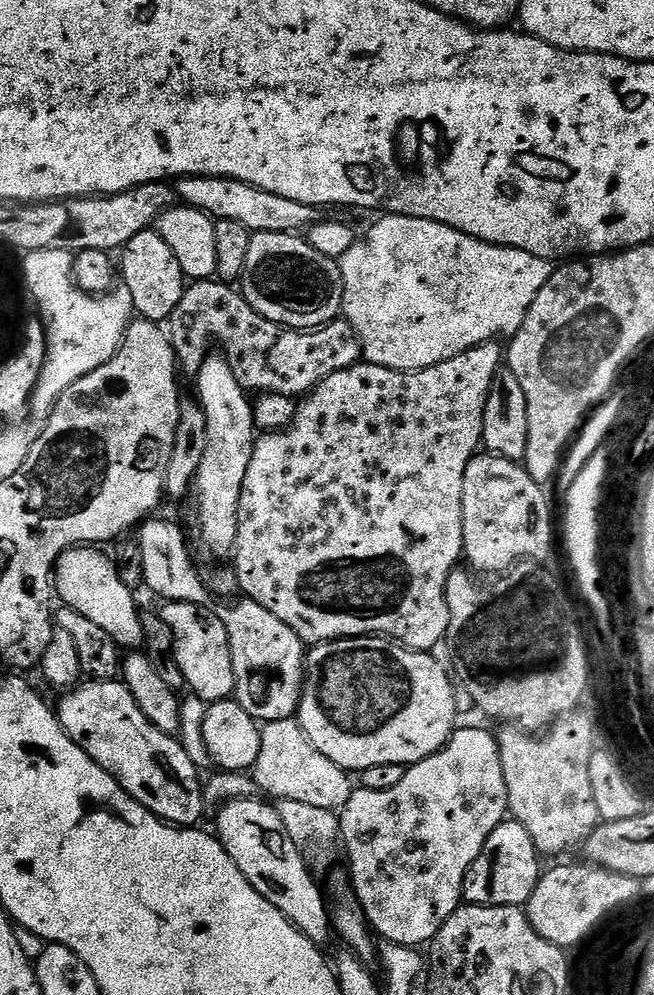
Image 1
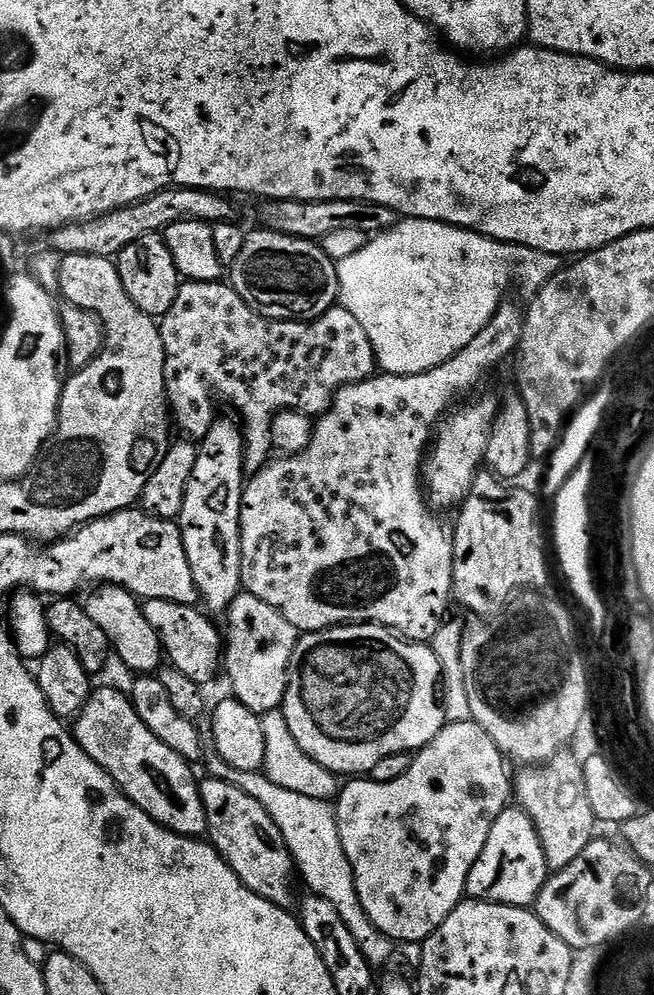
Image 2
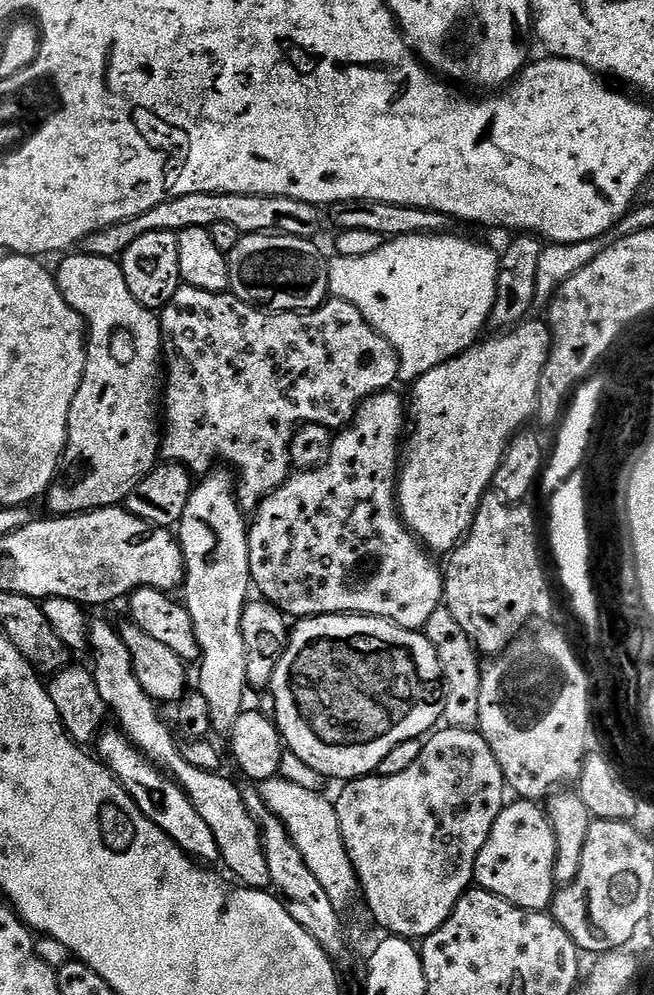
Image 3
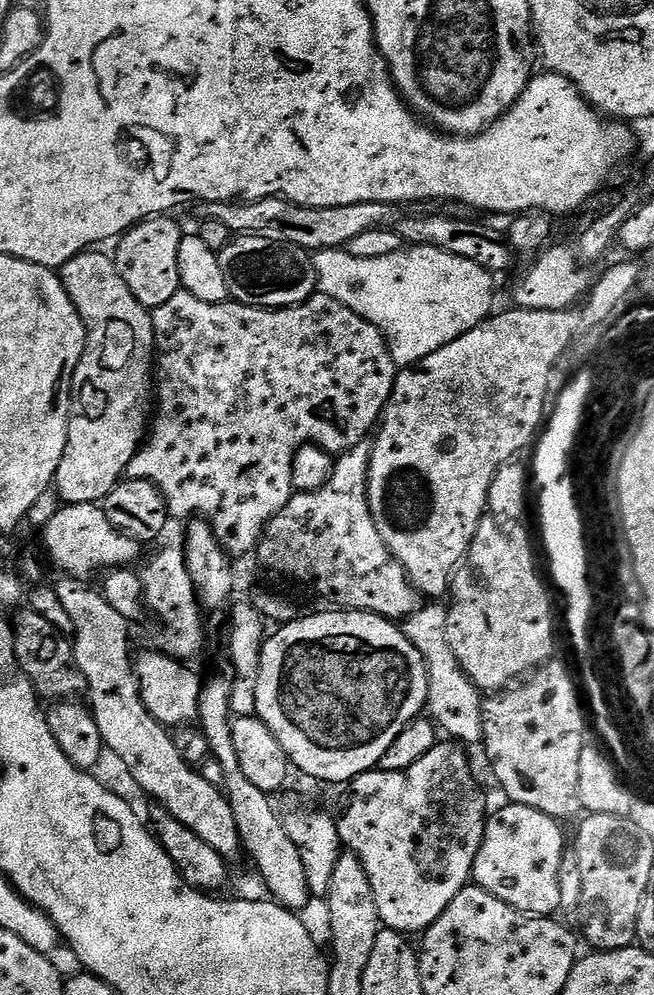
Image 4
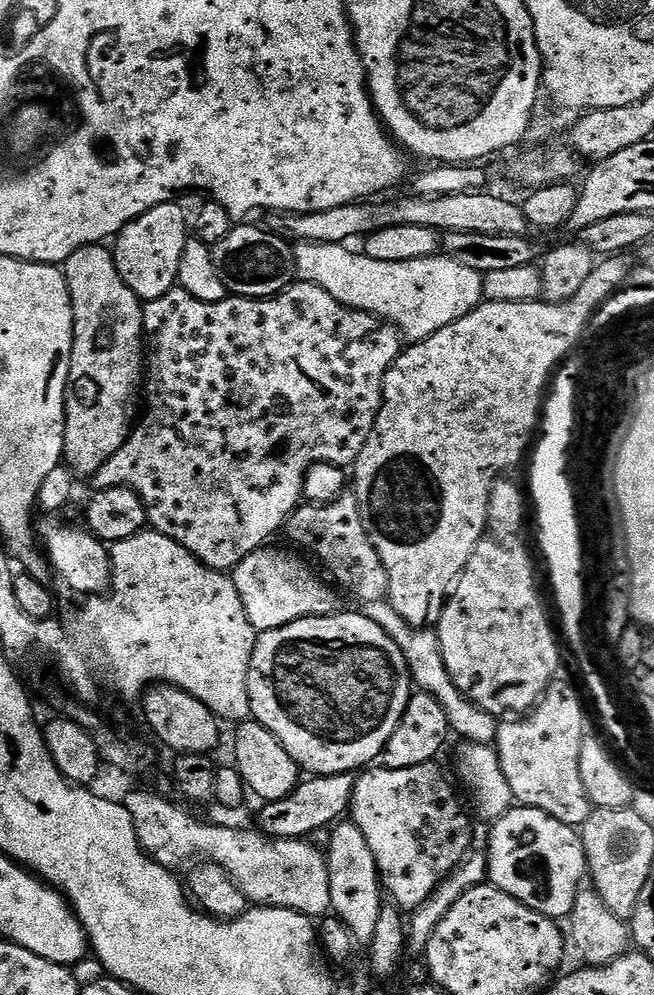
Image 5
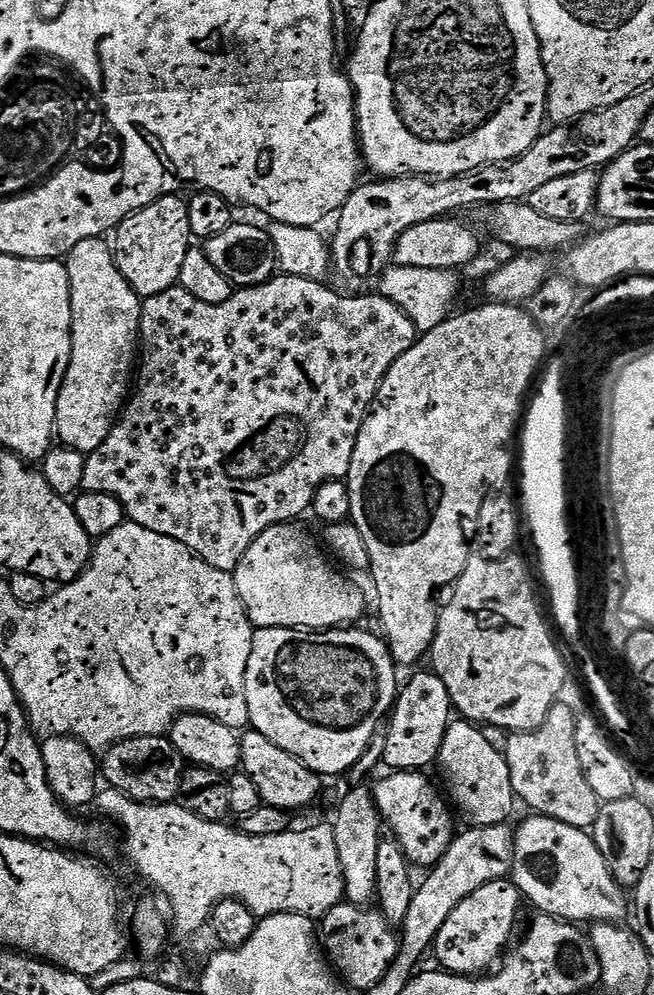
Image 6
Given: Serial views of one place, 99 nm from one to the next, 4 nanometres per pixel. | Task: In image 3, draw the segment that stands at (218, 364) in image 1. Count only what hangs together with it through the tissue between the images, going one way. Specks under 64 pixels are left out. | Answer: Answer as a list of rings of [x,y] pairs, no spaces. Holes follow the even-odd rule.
[[[216,470],[205,475],[201,479],[204,481],[193,487],[178,525],[178,539],[185,560],[182,603],[194,622],[194,634],[198,634],[200,647],[198,690],[202,698],[206,698],[206,710],[210,712],[212,732],[228,734],[231,733],[234,722],[238,720],[241,712],[245,711],[244,692],[249,691],[246,678],[246,638],[242,638],[242,614],[250,602],[248,591],[251,593],[254,585],[250,574],[246,516],[236,501],[233,477],[220,471]]]

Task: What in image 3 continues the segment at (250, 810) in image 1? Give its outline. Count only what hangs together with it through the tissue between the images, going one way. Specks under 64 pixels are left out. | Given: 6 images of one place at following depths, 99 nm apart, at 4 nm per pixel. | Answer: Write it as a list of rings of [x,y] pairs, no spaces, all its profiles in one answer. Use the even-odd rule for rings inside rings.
[[[93,619],[88,629],[88,642],[91,651],[96,651],[96,665],[91,665],[90,671],[94,682],[98,682],[98,694],[102,696],[107,711],[116,715],[115,723],[120,731],[151,764],[171,776],[188,795],[194,810],[198,810],[206,826],[210,826],[214,842],[218,842],[223,867],[228,867],[243,887],[267,889],[270,885],[270,869],[266,867],[260,827],[246,810],[243,791],[239,787],[236,789],[224,774],[198,770],[190,766],[190,762],[186,762],[177,737],[167,723],[164,725],[160,721],[160,716],[156,713],[156,701],[151,700],[146,690],[142,690],[142,686],[138,686],[138,678],[132,669],[130,650],[126,650],[126,642],[122,642],[115,623],[112,625],[104,620]]]

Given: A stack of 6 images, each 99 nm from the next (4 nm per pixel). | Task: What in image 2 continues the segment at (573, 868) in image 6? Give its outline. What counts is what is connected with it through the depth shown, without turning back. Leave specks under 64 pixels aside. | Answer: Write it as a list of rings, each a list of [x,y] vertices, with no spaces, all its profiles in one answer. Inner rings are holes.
[[[509,806],[502,814],[498,814],[498,822],[494,822],[494,826],[490,826],[490,838],[486,838],[486,846],[482,846],[482,854],[478,854],[478,862],[474,862],[474,866],[470,870],[466,892],[473,900],[532,908],[542,886],[548,881],[549,875],[546,854],[542,850],[542,842],[538,838],[538,830],[534,826],[534,822],[519,806]]]

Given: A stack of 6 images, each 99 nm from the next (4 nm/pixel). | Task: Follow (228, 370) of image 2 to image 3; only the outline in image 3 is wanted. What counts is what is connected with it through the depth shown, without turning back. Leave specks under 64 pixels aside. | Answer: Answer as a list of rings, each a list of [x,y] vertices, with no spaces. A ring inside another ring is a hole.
[[[181,283],[174,298],[170,298],[165,308],[159,309],[158,315],[162,368],[166,373],[162,380],[162,439],[159,455],[167,463],[179,464],[181,468],[192,474],[211,473],[219,465],[216,464],[219,460],[233,464],[236,467],[236,472],[234,471],[236,501],[248,514],[255,513],[257,506],[288,479],[292,468],[288,446],[300,425],[321,424],[333,430],[347,428],[360,409],[360,403],[370,399],[374,394],[389,391],[395,385],[392,383],[397,383],[400,374],[400,363],[396,358],[394,346],[390,346],[390,342],[386,342],[386,338],[382,338],[382,334],[372,329],[370,322],[366,322],[366,318],[362,318],[358,306],[350,306],[350,302],[345,300],[329,298],[312,312],[265,312],[262,308],[251,308],[249,304],[232,295],[231,291],[198,290],[194,286]]]

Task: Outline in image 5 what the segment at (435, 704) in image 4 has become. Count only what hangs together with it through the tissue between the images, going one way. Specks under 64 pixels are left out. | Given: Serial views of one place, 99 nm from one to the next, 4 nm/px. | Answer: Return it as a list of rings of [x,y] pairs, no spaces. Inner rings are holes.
[[[387,599],[363,602],[362,611],[366,618],[378,622],[378,626],[382,626],[384,633],[390,638],[394,638],[394,642],[406,658],[413,685],[419,691],[438,698],[442,710],[446,710],[449,729],[455,735],[457,732],[461,736],[459,738],[461,741],[470,744],[495,745],[496,735],[498,734],[497,717],[491,716],[486,710],[482,710],[473,700],[464,696],[462,690],[458,690],[458,686],[454,686],[454,678],[450,678],[450,670],[446,670],[446,662],[442,662],[442,646],[435,631],[410,626],[410,622],[406,622],[406,618],[402,618],[402,614],[398,614],[398,610],[394,610],[394,606]]]

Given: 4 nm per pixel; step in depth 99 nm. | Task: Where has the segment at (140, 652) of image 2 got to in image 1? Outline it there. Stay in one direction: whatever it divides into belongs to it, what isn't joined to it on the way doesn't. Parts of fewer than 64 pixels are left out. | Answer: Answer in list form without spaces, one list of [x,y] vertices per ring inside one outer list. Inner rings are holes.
[[[77,546],[68,549],[60,556],[54,569],[54,592],[57,597],[64,599],[63,603],[67,607],[78,610],[78,614],[86,614],[90,622],[95,622],[97,626],[102,626],[110,638],[114,638],[116,643],[124,650],[136,650],[144,644],[144,631],[142,630],[142,608],[136,605],[136,596],[128,589],[126,581],[120,577],[118,569],[112,565],[112,560],[108,556],[103,556],[101,549],[96,546]]]

